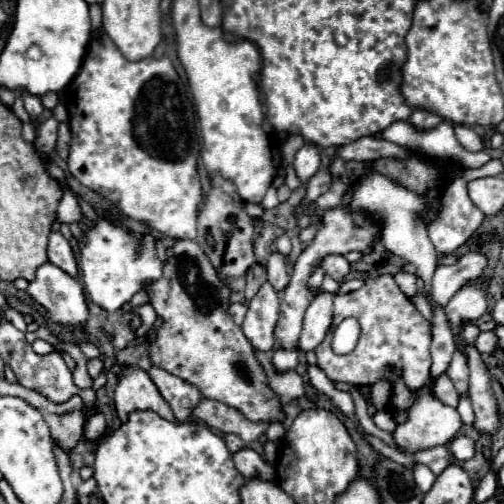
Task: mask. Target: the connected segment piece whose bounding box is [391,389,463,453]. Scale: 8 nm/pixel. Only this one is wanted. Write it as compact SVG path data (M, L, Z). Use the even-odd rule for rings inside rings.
M423 389L419 393L419 397L415 399L413 407L409 409L407 421L397 423L397 427L391 435L393 435L397 449L401 453L415 453L415 451L431 449L431 447L437 447L437 445L447 445L455 437L455 433L461 429L461 425L463 425L461 417L453 407L445 407L439 399L433 397L431 389Z

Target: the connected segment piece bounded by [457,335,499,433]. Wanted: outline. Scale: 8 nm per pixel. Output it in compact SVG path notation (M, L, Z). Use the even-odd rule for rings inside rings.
M463 335L457 337L457 345L463 349L469 371L471 371L469 397L471 397L471 405L475 411L473 427L481 433L493 433L499 427L499 413L497 413L497 399L491 389L487 367L483 365L479 351L473 345L469 345Z

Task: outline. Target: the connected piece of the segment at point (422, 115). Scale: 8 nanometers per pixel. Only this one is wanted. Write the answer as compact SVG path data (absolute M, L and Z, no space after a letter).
M415 109L413 115L409 117L409 123L417 129L417 131L429 131L435 129L441 123L441 117L425 111L425 109Z

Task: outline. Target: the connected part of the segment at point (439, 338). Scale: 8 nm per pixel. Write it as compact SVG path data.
M435 309L435 313L433 313L433 343L431 343L431 357L433 357L431 377L433 377L433 381L449 367L453 351L455 351L455 337L451 333L447 317L441 309Z

